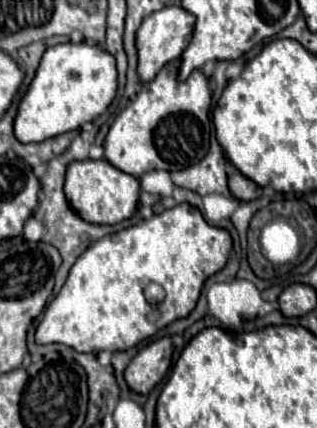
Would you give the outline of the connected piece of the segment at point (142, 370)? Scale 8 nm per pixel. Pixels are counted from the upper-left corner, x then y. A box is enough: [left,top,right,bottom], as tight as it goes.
[125,337,171,395]

